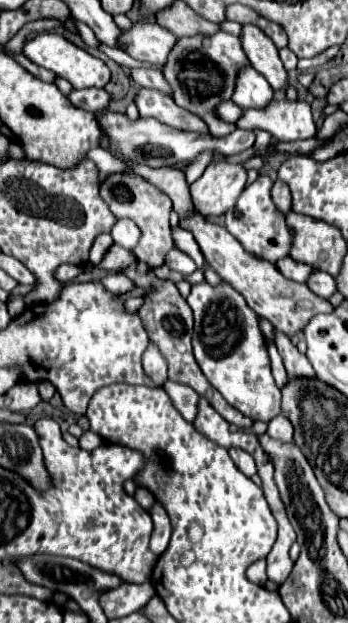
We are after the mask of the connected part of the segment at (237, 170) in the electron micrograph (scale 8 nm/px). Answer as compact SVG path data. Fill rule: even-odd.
M227 156L211 162L203 176L191 184L193 206L203 216L221 216L235 206L239 194L247 184L247 170L243 164L233 164Z

